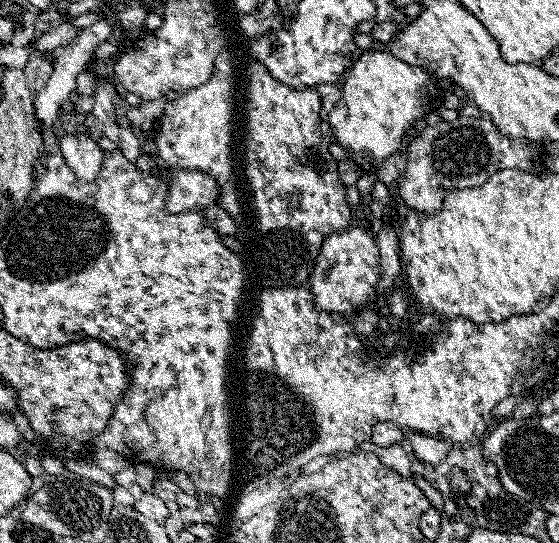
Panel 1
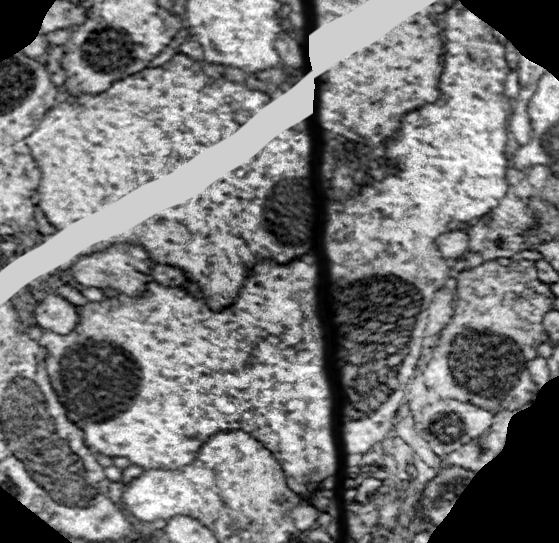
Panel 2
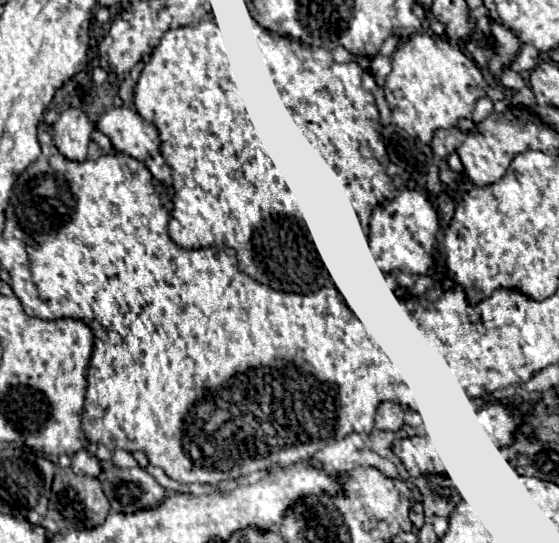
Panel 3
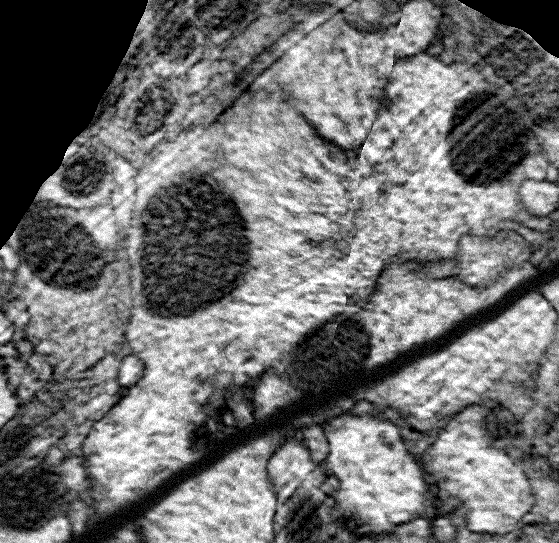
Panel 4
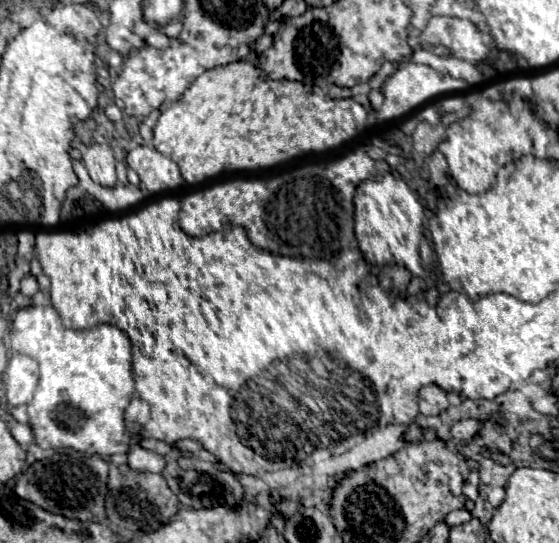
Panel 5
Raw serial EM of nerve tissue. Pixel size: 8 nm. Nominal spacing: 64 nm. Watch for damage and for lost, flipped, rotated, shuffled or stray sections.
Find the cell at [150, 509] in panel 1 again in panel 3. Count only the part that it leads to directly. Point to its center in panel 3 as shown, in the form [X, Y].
[83, 462]

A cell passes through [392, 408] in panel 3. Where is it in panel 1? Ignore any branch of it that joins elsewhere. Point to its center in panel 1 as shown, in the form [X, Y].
[387, 434]

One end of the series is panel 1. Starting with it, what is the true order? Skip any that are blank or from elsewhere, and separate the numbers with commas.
1, 4, 2, 5, 3

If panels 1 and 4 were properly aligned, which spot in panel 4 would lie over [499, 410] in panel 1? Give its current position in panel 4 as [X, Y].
[101, 485]

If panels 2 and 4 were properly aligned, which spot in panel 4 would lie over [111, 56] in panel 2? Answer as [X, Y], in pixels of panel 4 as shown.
[496, 420]

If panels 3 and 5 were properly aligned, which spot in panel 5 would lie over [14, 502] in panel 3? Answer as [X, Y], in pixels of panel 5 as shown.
[64, 503]

